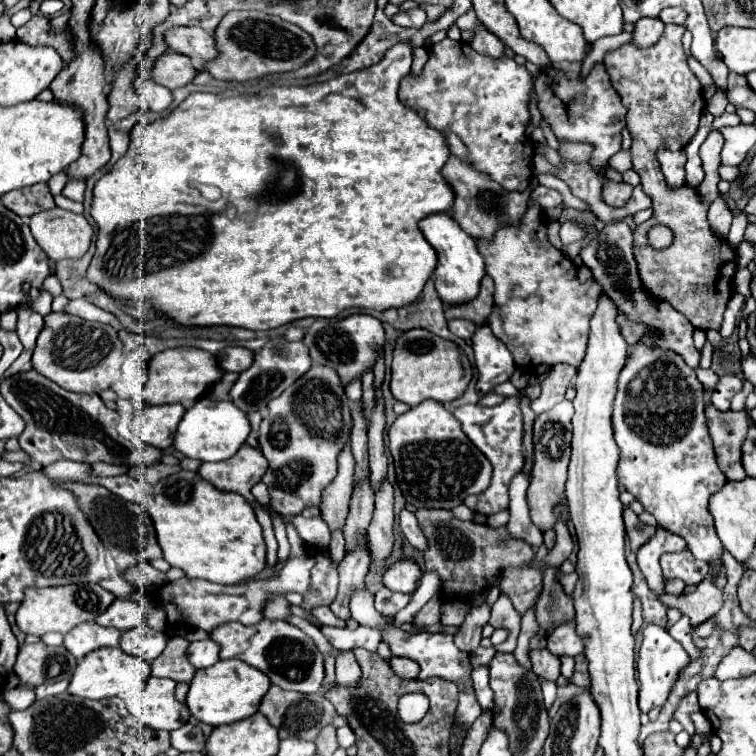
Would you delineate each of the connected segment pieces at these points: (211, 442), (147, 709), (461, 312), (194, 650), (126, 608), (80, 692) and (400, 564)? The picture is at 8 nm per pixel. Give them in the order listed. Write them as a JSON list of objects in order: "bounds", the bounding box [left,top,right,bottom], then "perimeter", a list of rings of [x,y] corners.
[{"bounds":[172,398,250,462],"perimeter":[[[208,398],[196,400],[192,408],[186,410],[184,418],[178,424],[172,448],[182,452],[186,458],[196,458],[202,462],[222,462],[238,452],[250,434],[250,422],[240,408],[232,402],[216,402]]]},{"bounds":[132,678,190,730],"perimeter":[[[150,678],[142,692],[138,702],[132,706],[132,714],[146,726],[154,730],[176,730],[184,726],[190,718],[190,712],[186,704],[176,702],[174,698],[176,682],[168,678]]]},{"bounds":[446,276,494,326],"perimeter":[[[484,276],[480,284],[480,296],[468,304],[460,304],[460,308],[446,308],[446,318],[466,318],[474,322],[476,326],[484,326],[488,322],[488,316],[494,308],[494,282],[490,276]]]},{"bounds":[188,640,218,668],"perimeter":[[[198,640],[198,642],[190,642],[188,646],[188,660],[194,668],[208,668],[212,664],[216,664],[218,658],[218,644],[214,640]]]},{"bounds":[96,597,146,632],"perimeter":[[[123,597],[116,598],[106,612],[102,612],[96,622],[100,626],[112,626],[112,628],[118,628],[120,632],[126,632],[126,630],[132,630],[140,624],[146,622],[146,616],[144,612],[140,610],[138,604],[130,602],[130,600],[124,600]]]},{"bounds":[68,648,150,700],"perimeter":[[[100,648],[100,650],[92,650],[78,662],[76,672],[70,678],[68,692],[80,698],[102,700],[102,698],[112,698],[128,688],[140,688],[148,678],[150,678],[150,666],[144,660],[130,656],[120,648]]]},{"bounds":[384,558,422,594],"perimeter":[[[400,558],[394,564],[390,564],[390,568],[386,570],[384,586],[394,592],[410,594],[420,584],[420,576],[422,576],[422,570],[414,558]]]}]

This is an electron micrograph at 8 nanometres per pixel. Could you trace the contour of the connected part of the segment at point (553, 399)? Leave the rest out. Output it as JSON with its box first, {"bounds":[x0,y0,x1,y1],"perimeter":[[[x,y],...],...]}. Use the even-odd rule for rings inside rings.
{"bounds":[532,364,576,414],"perimeter":[[[560,364],[556,368],[550,370],[550,374],[546,376],[546,380],[542,382],[542,394],[538,396],[538,400],[532,402],[532,410],[536,414],[542,414],[546,410],[550,410],[554,404],[564,400],[564,392],[570,386],[570,380],[576,376],[576,368]]]}

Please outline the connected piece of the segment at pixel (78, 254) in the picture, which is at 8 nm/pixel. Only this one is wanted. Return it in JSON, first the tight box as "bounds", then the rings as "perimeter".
{"bounds":[30,208,94,260],"perimeter":[[[54,208],[30,218],[30,230],[50,260],[82,258],[92,242],[94,228],[84,216]]]}

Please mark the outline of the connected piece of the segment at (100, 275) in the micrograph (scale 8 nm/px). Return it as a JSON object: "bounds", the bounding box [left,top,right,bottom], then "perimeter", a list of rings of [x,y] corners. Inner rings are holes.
{"bounds":[88,44,454,330],"perimeter":[[[396,44],[396,48],[386,52],[380,64],[370,68],[378,78],[378,88],[370,96],[346,94],[344,90],[350,88],[350,84],[346,84],[346,76],[302,88],[274,86],[252,96],[194,92],[168,118],[138,124],[132,132],[130,150],[94,186],[90,214],[100,230],[88,278],[100,284],[106,292],[112,292],[126,310],[140,320],[152,320],[156,312],[164,312],[184,326],[240,326],[250,330],[272,330],[308,316],[336,318],[346,308],[372,308],[384,312],[412,304],[438,262],[438,254],[422,236],[418,220],[428,214],[446,214],[454,204],[454,192],[442,176],[442,168],[450,156],[446,134],[430,128],[416,110],[400,104],[398,100],[398,82],[410,72],[410,52],[410,44]],[[206,186],[214,186],[220,192],[218,198],[206,200]]]}

